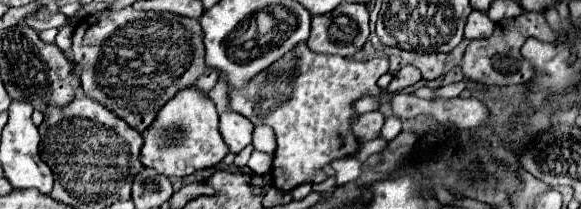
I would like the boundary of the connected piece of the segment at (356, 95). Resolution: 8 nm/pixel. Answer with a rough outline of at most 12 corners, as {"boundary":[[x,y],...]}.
{"boundary":[[300,42],[230,88],[270,126],[272,186],[320,184],[358,152],[354,102],[378,96],[388,58]]}

